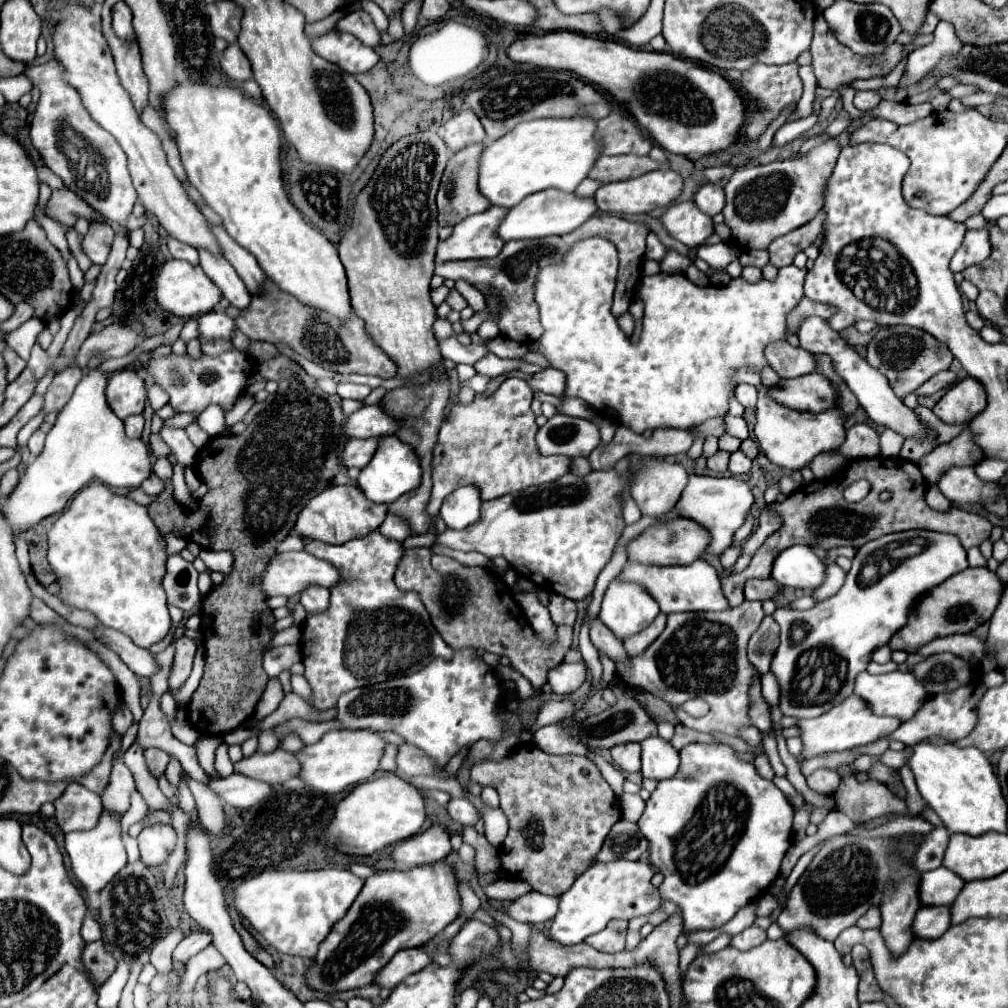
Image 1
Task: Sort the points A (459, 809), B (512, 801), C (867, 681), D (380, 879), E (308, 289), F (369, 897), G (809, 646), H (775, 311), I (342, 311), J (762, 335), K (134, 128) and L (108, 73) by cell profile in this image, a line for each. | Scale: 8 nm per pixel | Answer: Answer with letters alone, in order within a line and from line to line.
A
B
C
D F
E I
G
H J
K L

